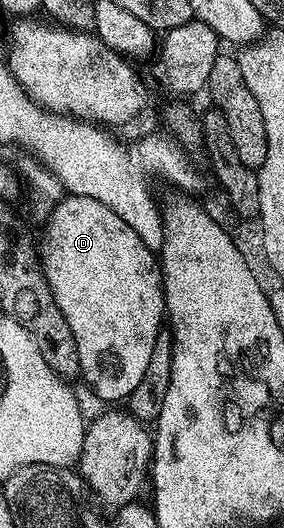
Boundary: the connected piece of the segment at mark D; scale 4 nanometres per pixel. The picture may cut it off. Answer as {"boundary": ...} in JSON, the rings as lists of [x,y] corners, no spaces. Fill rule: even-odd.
{"boundary":[[[68,194],[60,199],[55,206],[51,207],[48,223],[44,226],[44,239],[39,239],[38,253],[40,255],[40,264],[44,267],[44,275],[50,284],[50,292],[62,308],[62,316],[66,316],[66,324],[70,324],[70,332],[74,332],[74,344],[78,344],[78,360],[80,361],[80,378],[88,381],[88,386],[101,398],[104,404],[123,403],[138,388],[142,381],[142,376],[146,376],[146,364],[150,364],[150,352],[154,352],[156,337],[162,332],[162,323],[166,318],[164,309],[164,284],[160,276],[160,263],[153,247],[146,245],[142,236],[122,220],[118,210],[111,210],[106,204],[102,204],[97,198],[90,196],[78,196],[77,194]]]}

